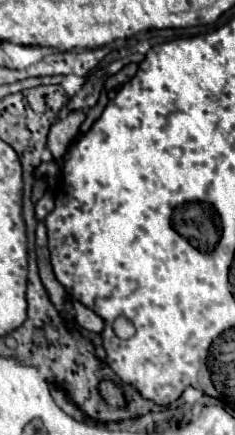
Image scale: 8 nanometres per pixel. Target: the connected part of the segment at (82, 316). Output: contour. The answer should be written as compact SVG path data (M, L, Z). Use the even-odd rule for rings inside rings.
M75 301L73 307L75 307L75 319L77 319L77 323L79 323L83 329L87 329L87 331L91 331L91 333L101 333L101 329L103 329L103 319L101 319L97 313L93 313L91 309L87 309L87 307L85 307L83 303L79 303L79 301Z

